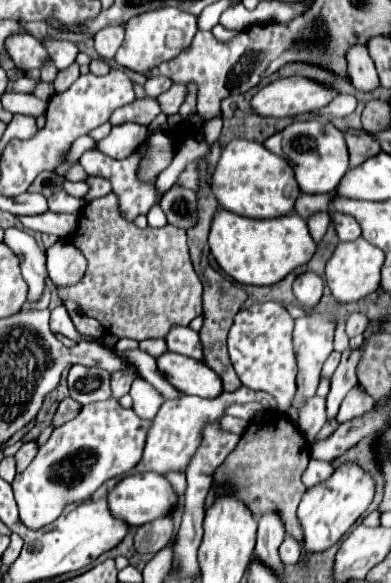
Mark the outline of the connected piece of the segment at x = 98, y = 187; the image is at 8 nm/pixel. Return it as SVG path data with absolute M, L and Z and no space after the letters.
M87 178L87 184L89 184L89 194L85 196L85 200L95 200L95 198L101 198L101 196L107 196L111 192L111 184L109 180L103 180L103 178Z

